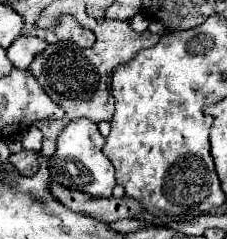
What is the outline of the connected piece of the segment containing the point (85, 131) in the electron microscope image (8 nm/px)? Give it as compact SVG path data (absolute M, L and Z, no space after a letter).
M77 119L63 129L63 135L57 139L57 151L49 159L51 179L67 189L83 191L93 197L109 197L115 187L115 169L109 159L103 155L105 139L99 133L97 125L87 119Z

